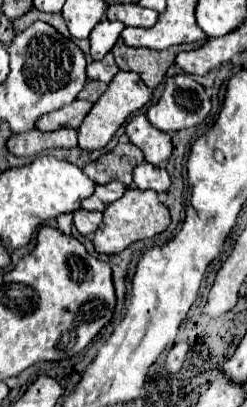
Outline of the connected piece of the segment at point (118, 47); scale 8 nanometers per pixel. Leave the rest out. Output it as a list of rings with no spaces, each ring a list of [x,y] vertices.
[[[120,38],[114,44],[112,54],[114,54],[120,70],[136,72],[148,88],[156,88],[162,82],[162,78],[166,76],[168,68],[174,64],[178,52],[194,50],[194,48],[200,48],[200,46],[202,46],[202,42],[194,42],[194,44],[182,44],[182,46],[174,46],[174,48],[168,48],[168,50],[156,52],[156,50],[150,50],[150,48],[130,48]]]

